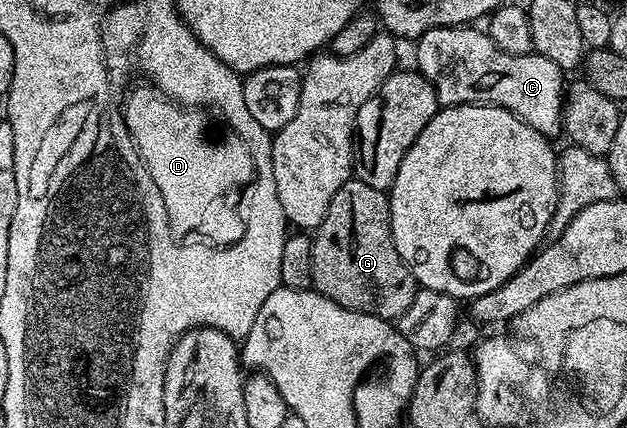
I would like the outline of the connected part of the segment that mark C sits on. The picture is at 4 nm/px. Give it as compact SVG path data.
M474 25L428 29L416 40L416 47L417 70L436 89L442 107L485 103L487 107L508 109L508 113L520 117L541 135L554 137L562 131L564 73L548 57L504 53L485 30Z

